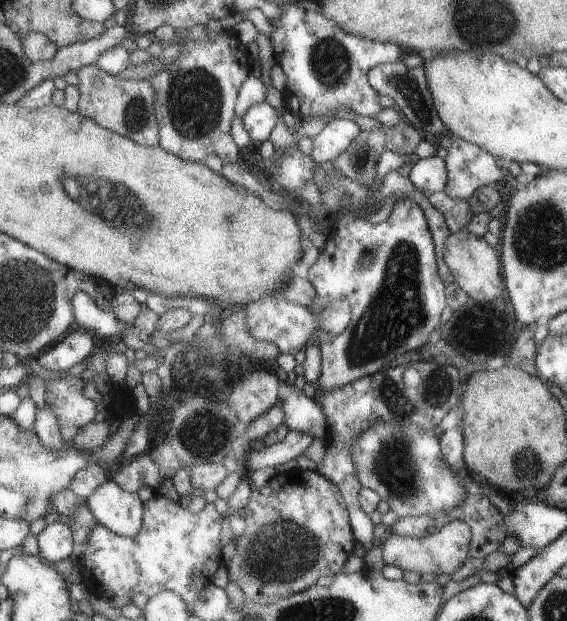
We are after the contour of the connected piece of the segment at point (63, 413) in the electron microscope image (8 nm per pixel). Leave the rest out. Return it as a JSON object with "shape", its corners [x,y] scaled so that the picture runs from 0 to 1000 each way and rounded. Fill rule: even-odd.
{"shape":[[[118,597],[108,602],[113,609],[81,615],[79,647],[102,670],[111,707],[127,715],[145,689],[166,681],[173,651],[145,634],[146,617],[138,607],[125,607]]]}

